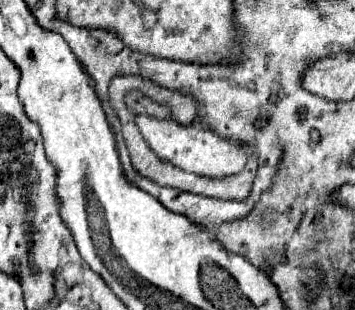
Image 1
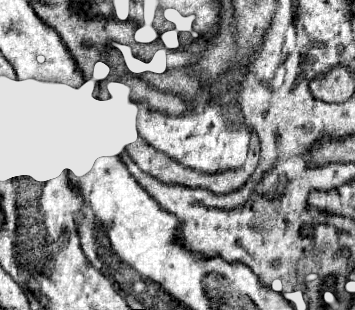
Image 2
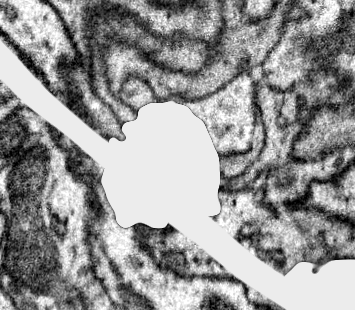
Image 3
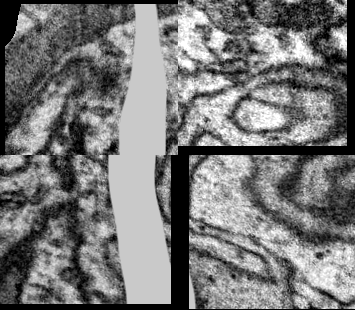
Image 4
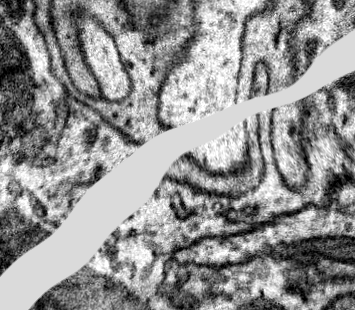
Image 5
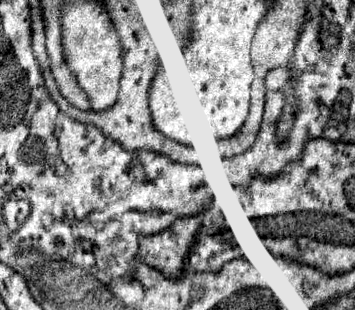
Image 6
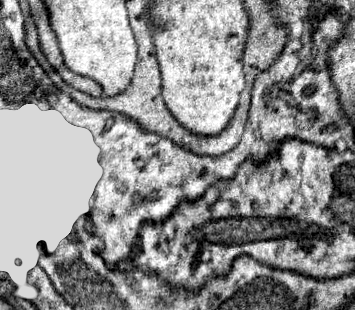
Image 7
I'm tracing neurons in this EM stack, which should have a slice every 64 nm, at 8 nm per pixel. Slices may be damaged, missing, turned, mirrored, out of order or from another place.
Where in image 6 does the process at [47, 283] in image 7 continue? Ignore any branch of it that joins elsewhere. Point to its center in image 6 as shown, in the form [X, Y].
[14, 290]

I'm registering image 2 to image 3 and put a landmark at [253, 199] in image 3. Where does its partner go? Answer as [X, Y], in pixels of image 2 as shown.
[246, 209]

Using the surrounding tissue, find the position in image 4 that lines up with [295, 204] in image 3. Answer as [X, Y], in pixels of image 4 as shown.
[57, 229]

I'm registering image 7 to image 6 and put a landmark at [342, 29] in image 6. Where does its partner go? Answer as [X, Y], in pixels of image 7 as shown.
[335, 39]

